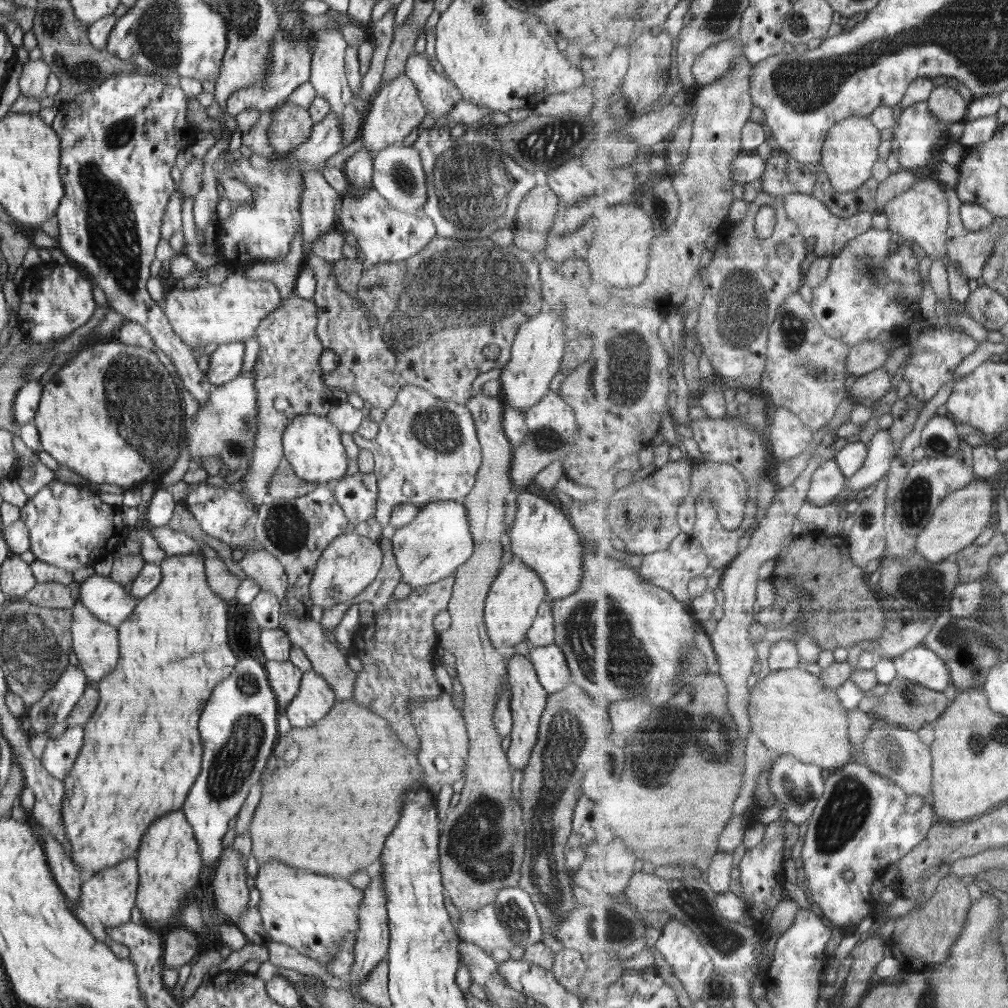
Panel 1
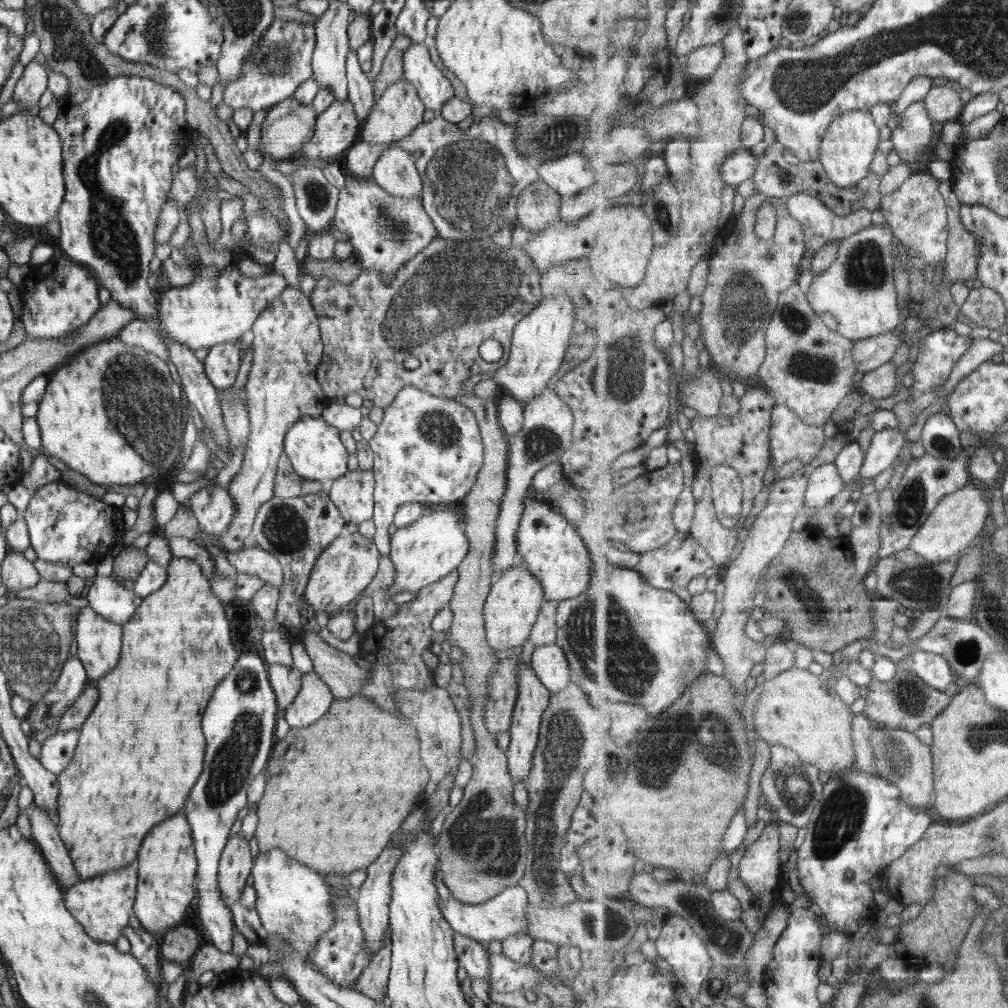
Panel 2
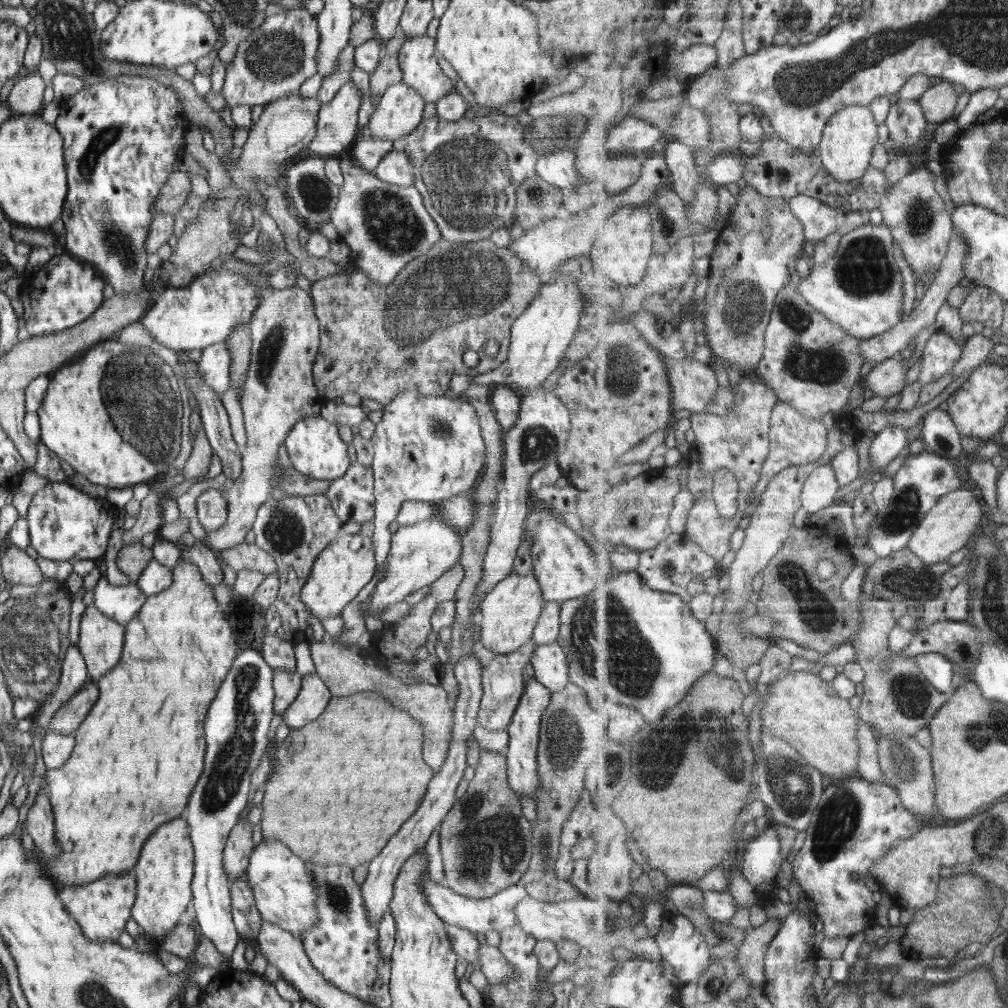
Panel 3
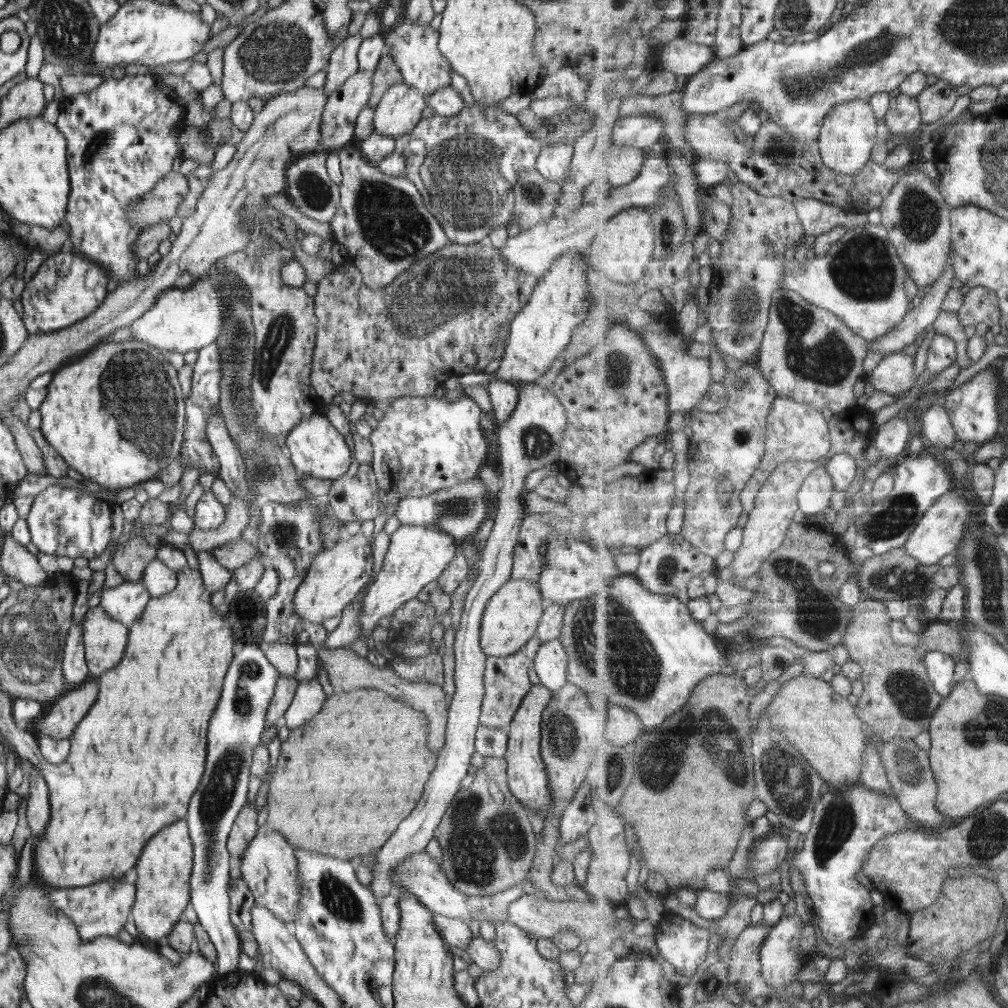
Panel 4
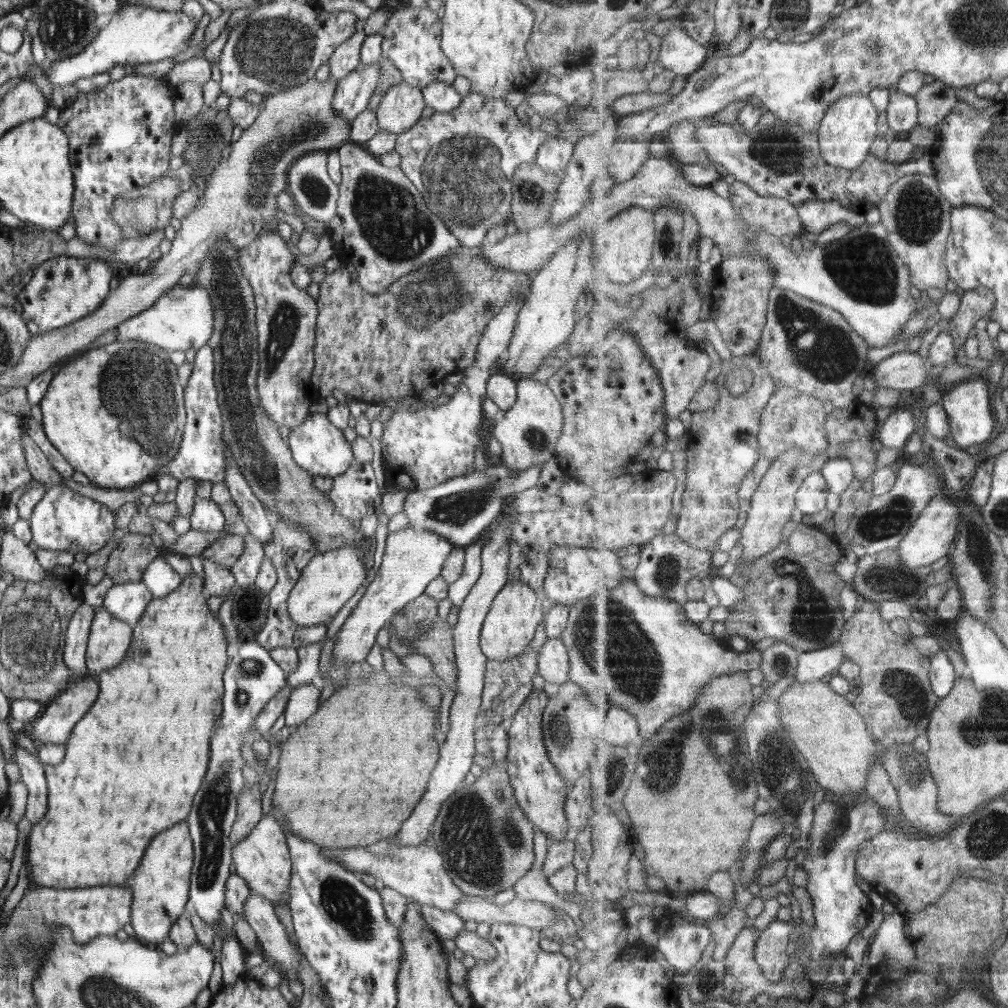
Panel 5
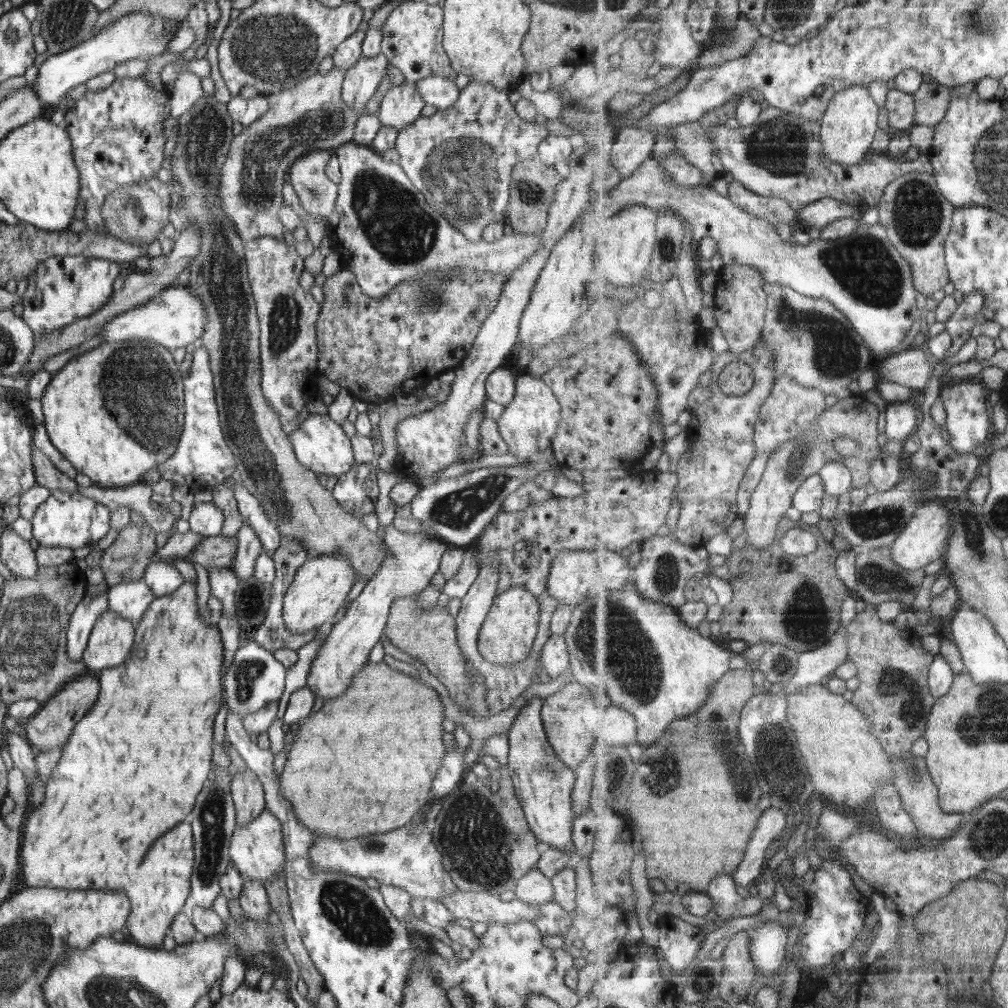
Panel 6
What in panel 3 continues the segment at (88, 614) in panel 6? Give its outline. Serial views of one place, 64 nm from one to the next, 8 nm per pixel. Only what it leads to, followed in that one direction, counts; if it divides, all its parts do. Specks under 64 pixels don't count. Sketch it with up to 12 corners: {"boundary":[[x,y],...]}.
{"boundary":[[79,644],[67,648],[58,688],[31,721],[43,729],[91,682]]}

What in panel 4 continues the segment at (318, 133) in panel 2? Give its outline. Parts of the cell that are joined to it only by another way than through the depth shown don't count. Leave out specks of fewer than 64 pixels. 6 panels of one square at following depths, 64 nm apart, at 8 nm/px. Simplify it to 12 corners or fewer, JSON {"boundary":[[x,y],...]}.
{"boundary":[[359,69],[330,93],[317,152],[353,142],[372,72]]}

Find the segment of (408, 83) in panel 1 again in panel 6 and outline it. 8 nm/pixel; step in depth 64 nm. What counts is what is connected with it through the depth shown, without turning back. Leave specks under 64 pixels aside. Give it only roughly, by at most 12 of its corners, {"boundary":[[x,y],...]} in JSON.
{"boundary":[[412,85],[390,88],[381,126],[412,125],[426,102]]}

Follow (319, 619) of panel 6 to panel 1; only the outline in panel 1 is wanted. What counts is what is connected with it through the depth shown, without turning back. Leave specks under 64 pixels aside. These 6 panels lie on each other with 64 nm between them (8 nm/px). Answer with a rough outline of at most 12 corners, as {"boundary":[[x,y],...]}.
{"boundary":[[346,533],[323,551],[309,584],[324,611],[374,581],[378,541]]}

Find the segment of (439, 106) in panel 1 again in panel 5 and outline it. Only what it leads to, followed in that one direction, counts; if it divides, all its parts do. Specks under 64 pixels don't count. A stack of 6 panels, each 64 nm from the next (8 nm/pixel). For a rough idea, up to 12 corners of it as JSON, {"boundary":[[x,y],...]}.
{"boundary":[[430,7],[392,9],[382,57],[408,85],[454,82]]}

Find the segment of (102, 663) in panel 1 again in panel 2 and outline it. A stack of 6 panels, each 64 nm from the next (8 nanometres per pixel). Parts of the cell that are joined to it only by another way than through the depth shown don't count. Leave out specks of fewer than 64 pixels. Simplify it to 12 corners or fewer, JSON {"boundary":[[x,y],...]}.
{"boundary":[[80,610],[77,658],[89,679],[118,664],[122,625]]}

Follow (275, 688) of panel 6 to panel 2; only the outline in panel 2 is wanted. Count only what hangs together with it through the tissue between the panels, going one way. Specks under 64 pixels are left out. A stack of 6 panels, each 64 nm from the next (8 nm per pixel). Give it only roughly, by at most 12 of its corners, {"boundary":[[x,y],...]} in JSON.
{"boundary":[[239,654],[204,712],[204,766],[182,810],[195,921],[231,954],[219,861],[277,741],[266,662]]}

